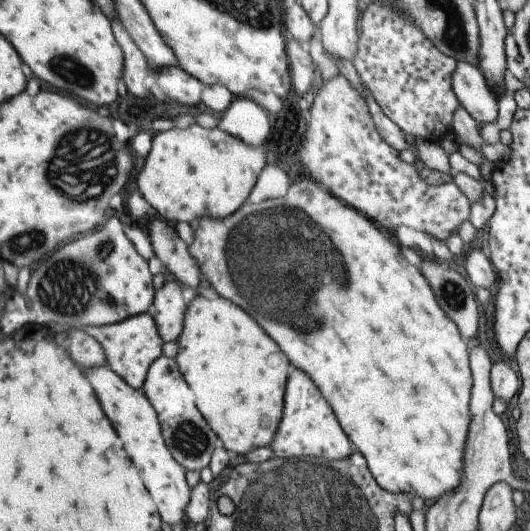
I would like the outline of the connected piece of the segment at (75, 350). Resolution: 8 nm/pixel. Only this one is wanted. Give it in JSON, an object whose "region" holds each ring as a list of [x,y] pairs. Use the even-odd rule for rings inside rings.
{"region":[[[70,328],[67,332],[66,343],[70,343],[70,353],[72,353],[72,357],[76,357],[76,361],[80,361],[82,369],[90,371],[94,367],[109,365],[106,351],[98,339],[88,335],[82,329]]]}

